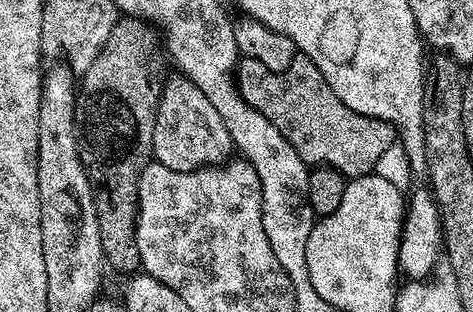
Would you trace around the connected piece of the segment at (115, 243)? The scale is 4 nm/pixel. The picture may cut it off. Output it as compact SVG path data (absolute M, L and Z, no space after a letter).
M124 16L117 20L110 38L102 46L100 53L90 62L88 69L78 80L78 99L76 102L76 127L80 141L80 160L88 172L96 199L96 217L98 234L102 242L104 259L109 269L117 268L120 272L136 274L141 271L138 238L136 237L136 195L140 171L153 163L152 139L156 125L156 105L162 91L152 77L152 59L156 56L158 32L147 20L134 16Z

